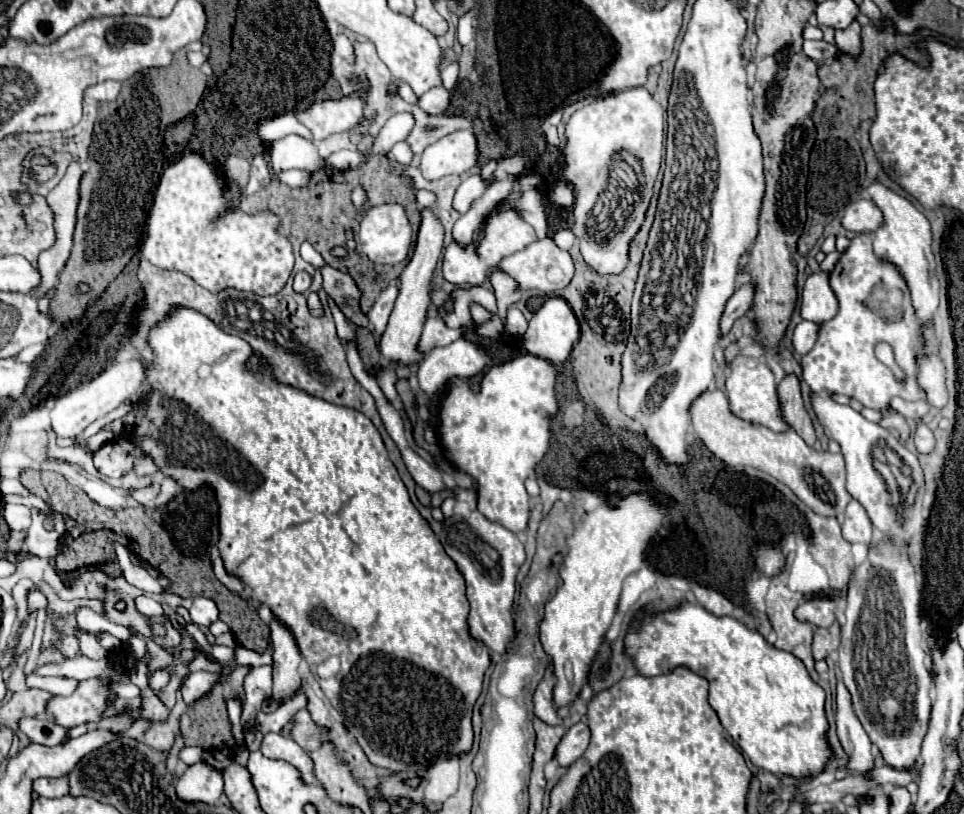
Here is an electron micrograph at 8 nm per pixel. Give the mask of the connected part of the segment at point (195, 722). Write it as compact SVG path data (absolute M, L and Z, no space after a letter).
M211 694L209 698L201 698L201 702L189 706L189 712L181 716L181 732L185 746L213 750L223 740L233 746L227 710L225 706L211 706Z

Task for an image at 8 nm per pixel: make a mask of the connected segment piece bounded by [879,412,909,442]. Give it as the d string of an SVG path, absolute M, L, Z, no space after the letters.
M899 412L887 414L879 424L881 424L881 426L885 426L885 428L895 428L895 430L899 430L899 434L901 434L901 440L903 440L903 442L905 442L905 440L907 440L907 436L909 436L909 426L907 426L905 418L903 418Z

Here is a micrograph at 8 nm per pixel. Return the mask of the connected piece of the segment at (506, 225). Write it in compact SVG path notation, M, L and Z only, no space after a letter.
M527 174L527 176L521 176L515 180L513 184L513 190L509 192L509 196L501 202L501 206L497 206L497 210L493 210L485 220L483 220L483 238L479 244L457 244L457 242L451 242L447 248L445 248L445 256L443 256L443 278L455 286L477 286L477 284L483 284L489 276L489 272L493 268L499 266L499 262L505 258L505 256L511 256L519 250L525 250L531 242L537 240L537 234L535 234L535 228L529 226L523 216L519 214L519 210L515 208L515 200L521 198L521 194L525 190L531 190L531 188L537 188L541 184L541 178L535 176L535 174Z

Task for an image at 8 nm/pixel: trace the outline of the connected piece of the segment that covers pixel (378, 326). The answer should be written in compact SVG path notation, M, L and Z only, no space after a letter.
M387 286L381 296L377 298L377 302L373 304L373 310L369 310L369 320L377 332L377 336L381 336L385 332L385 326L387 326L387 320L393 312L393 304L397 300L397 286Z

